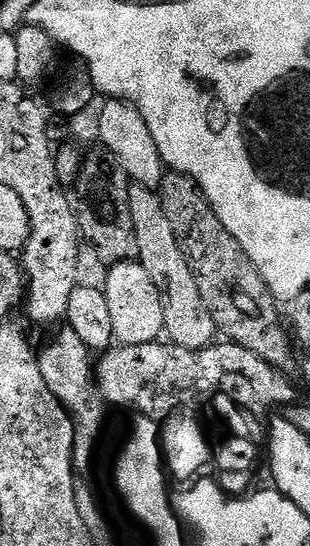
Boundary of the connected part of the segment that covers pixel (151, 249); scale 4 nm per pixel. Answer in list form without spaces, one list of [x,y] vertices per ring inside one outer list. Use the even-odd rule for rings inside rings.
[[[132,184],[130,218],[134,218],[134,238],[138,238],[140,247],[138,262],[146,266],[146,271],[150,278],[154,278],[160,296],[164,299],[164,330],[167,339],[190,353],[207,349],[213,343],[211,340],[217,339],[216,323],[206,310],[206,302],[202,302],[202,294],[190,270],[190,262],[186,262],[178,246],[178,238],[174,238],[174,229],[170,227],[170,218],[166,218],[166,210],[162,210],[159,195],[146,186]]]

